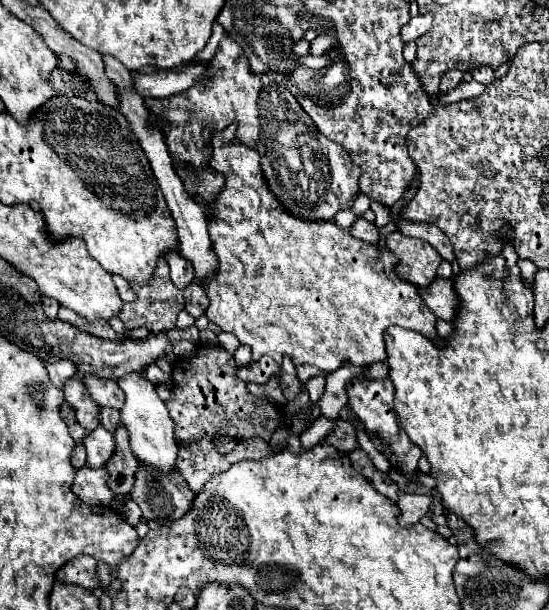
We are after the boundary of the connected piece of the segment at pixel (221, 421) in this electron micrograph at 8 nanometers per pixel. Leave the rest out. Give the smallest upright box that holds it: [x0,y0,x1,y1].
[167,345,283,443]

